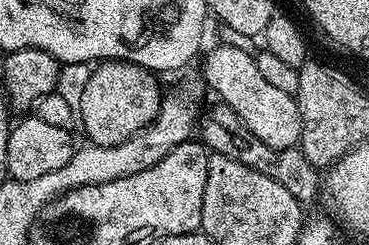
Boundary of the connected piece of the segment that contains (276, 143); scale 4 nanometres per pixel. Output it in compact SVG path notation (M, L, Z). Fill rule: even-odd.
M219 46L213 49L207 56L203 66L203 80L205 84L218 95L217 98L228 105L237 114L241 123L255 134L261 142L273 149L287 149L296 147L301 138L301 117L299 116L297 99L294 95L280 91L273 87L260 74L256 57L237 46Z

